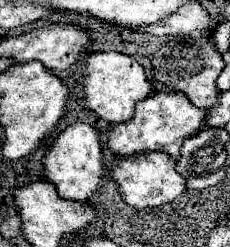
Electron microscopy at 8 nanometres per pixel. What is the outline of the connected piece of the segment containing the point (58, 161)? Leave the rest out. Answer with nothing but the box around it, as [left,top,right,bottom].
[43,122,105,202]

